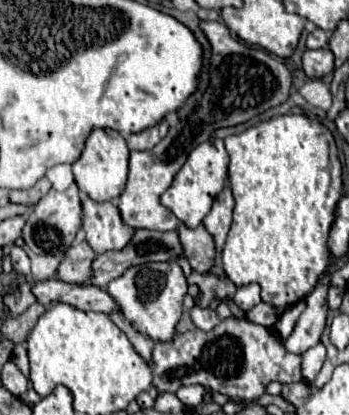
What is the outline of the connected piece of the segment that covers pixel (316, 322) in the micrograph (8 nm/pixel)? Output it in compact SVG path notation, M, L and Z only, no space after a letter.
M324 272L320 276L318 284L314 286L314 290L306 296L308 306L302 312L300 320L296 322L292 336L288 336L288 340L284 340L284 346L288 348L288 352L302 354L308 348L312 348L312 344L320 342L322 330L326 324L326 314L328 314L328 306L326 306L328 288L330 288L330 272Z

